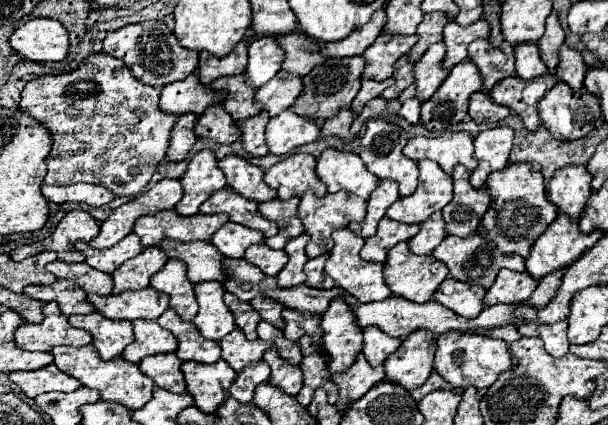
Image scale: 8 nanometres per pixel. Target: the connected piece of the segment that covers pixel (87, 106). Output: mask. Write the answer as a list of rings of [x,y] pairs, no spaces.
[[[93,53],[89,55],[75,71],[71,73],[63,73],[63,75],[43,75],[43,77],[37,77],[33,79],[31,83],[25,85],[25,89],[21,91],[21,103],[19,103],[19,109],[25,111],[29,117],[33,117],[35,121],[41,121],[45,129],[49,129],[51,137],[53,137],[53,147],[51,147],[51,153],[47,157],[47,175],[45,175],[45,183],[47,185],[73,185],[73,183],[93,183],[93,185],[103,185],[105,189],[113,191],[115,197],[121,197],[121,195],[137,195],[141,193],[141,189],[149,183],[151,175],[155,173],[155,167],[159,165],[159,161],[163,161],[165,157],[165,149],[169,147],[169,133],[173,129],[173,123],[177,119],[177,115],[165,115],[159,111],[159,91],[149,87],[149,85],[143,85],[141,81],[137,81],[131,71],[125,67],[125,63],[121,63],[119,59],[111,57],[111,55],[105,55],[105,53]]]

